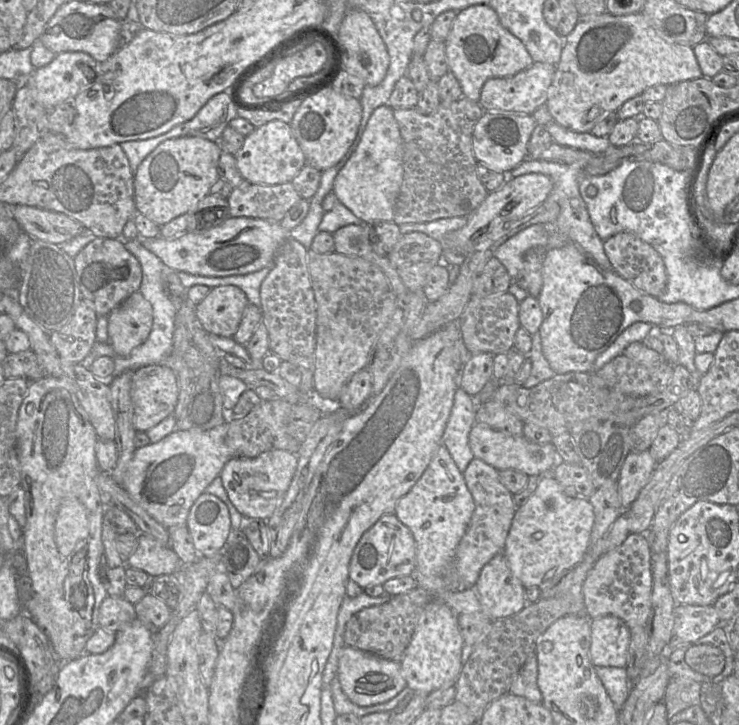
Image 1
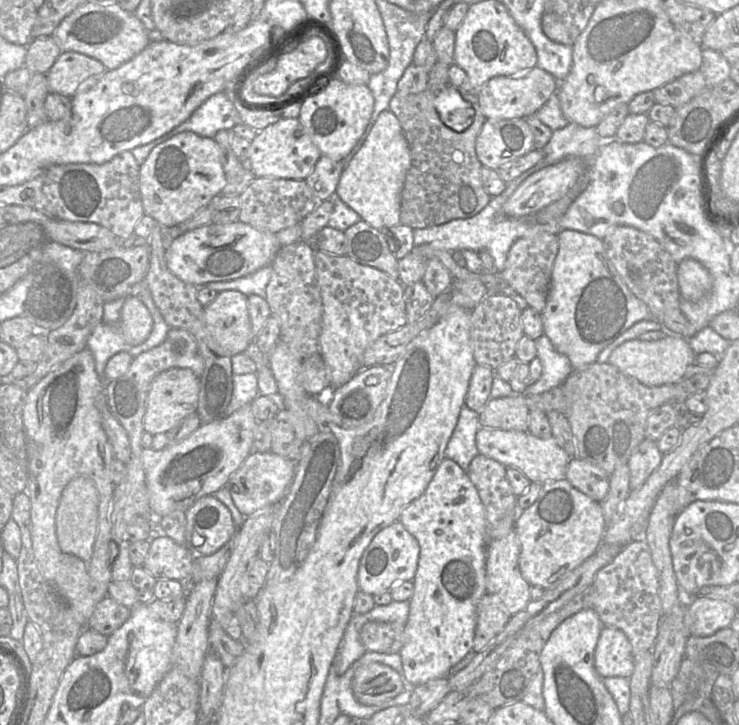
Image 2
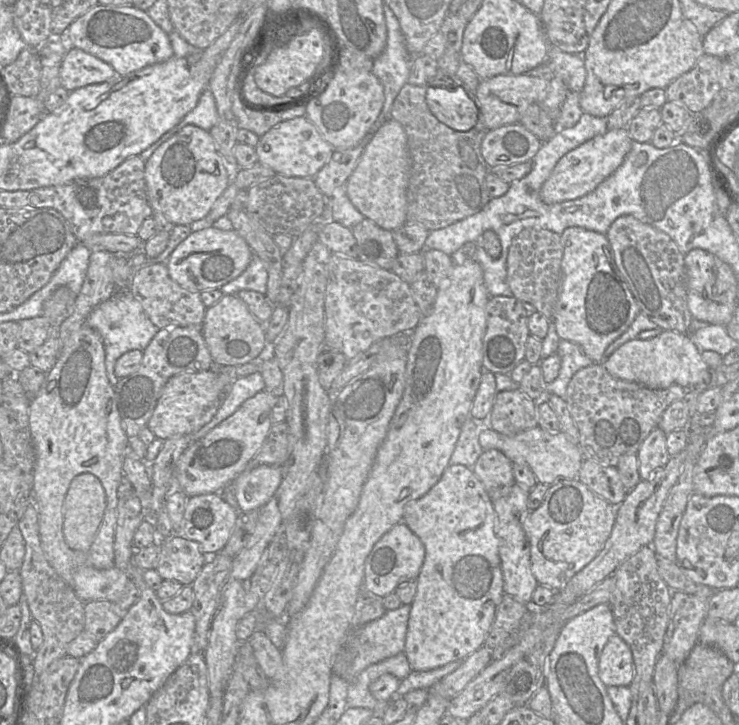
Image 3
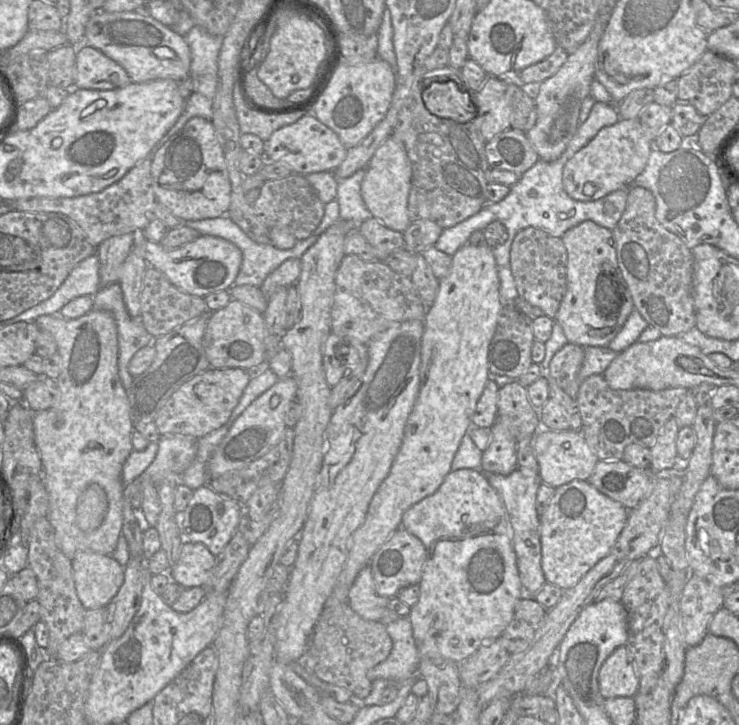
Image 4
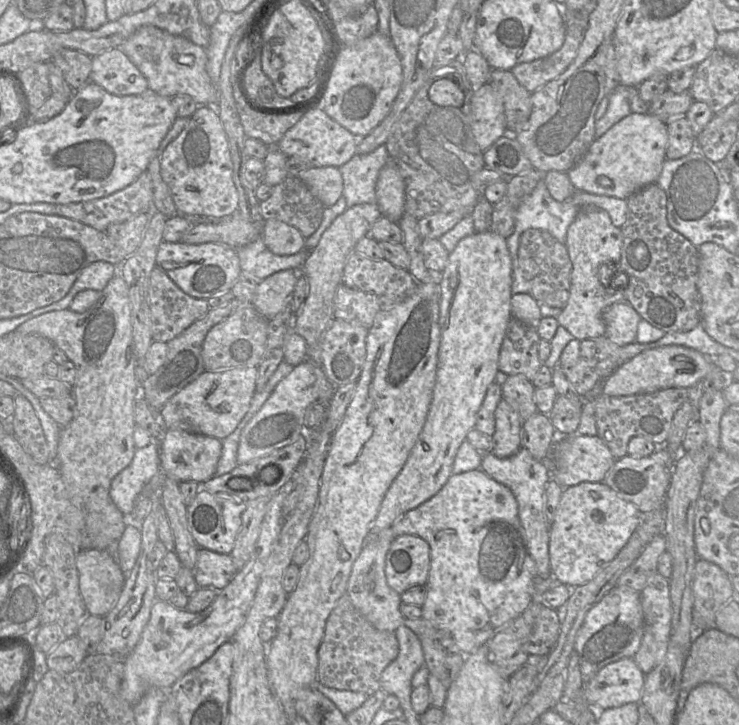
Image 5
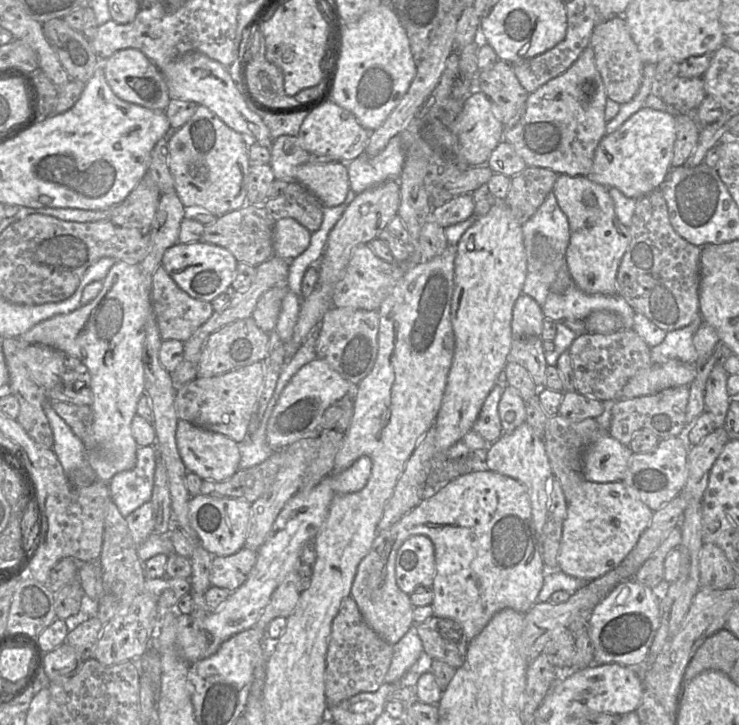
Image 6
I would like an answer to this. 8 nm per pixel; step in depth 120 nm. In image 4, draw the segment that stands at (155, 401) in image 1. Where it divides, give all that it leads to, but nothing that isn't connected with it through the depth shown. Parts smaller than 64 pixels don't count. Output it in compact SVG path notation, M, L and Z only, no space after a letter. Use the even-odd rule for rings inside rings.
M210 367L195 375L183 383L158 412L153 422L159 434L161 436L185 435L202 438L219 429L229 420L249 381L247 370L242 368L216 369Z

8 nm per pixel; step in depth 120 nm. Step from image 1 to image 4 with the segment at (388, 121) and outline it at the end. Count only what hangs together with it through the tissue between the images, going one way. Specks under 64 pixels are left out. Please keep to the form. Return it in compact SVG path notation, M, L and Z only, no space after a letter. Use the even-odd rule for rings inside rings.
M390 136L375 151L361 184L362 199L372 216L387 228L402 233L411 223L408 216L411 174L411 163L404 145Z

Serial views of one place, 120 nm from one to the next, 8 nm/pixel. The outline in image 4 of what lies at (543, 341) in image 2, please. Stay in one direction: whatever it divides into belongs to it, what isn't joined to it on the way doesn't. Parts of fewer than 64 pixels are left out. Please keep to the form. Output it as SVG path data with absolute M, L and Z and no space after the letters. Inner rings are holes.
M585 346L584 359L581 369L574 381L564 389L565 392L574 400L577 398L580 384L591 375L602 375L609 367L611 362L618 356L618 352L609 347Z

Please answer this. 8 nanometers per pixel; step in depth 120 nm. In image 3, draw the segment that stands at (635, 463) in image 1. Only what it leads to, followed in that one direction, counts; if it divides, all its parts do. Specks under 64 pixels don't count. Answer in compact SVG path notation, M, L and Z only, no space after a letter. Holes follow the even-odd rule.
M659 427L655 428L639 447L637 456L640 478L647 480L670 459L667 434Z

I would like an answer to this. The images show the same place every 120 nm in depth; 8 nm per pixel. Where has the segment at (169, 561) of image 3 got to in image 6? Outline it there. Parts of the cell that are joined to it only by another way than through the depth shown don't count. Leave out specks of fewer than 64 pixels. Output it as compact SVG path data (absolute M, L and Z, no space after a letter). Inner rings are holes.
M246 547L229 556L214 556L210 573L211 586L235 591L246 581L256 560L257 551Z

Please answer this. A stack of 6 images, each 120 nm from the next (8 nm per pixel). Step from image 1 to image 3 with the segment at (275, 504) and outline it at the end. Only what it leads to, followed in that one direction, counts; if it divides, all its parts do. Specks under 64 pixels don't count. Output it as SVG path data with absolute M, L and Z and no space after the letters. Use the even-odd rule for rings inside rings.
M259 465L251 470L245 469L232 482L238 508L243 512L259 510L273 497L280 486L281 480L281 466Z

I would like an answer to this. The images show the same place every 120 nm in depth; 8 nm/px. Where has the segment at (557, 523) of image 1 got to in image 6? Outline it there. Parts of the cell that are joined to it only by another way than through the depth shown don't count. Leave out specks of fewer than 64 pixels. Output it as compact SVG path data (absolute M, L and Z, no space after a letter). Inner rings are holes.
M583 480L567 505L558 553L558 570L586 583L615 569L637 544L640 535L651 522L653 511L628 489L622 481L595 483Z

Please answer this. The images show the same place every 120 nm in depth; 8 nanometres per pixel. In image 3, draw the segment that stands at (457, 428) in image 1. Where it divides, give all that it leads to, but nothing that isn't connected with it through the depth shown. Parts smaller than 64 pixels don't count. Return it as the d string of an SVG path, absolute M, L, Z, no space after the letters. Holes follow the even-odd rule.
M472 417L467 418L461 428L455 449L450 457L452 465L464 465L473 468L479 456L484 452L478 436L481 424Z

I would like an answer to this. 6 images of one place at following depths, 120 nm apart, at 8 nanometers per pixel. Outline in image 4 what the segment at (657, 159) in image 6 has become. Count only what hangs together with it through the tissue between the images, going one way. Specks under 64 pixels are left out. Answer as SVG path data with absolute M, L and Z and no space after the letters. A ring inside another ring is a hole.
M638 118L622 119L603 127L592 140L578 150L564 165L562 183L565 192L579 201L594 201L632 185L644 170L655 147L651 134Z

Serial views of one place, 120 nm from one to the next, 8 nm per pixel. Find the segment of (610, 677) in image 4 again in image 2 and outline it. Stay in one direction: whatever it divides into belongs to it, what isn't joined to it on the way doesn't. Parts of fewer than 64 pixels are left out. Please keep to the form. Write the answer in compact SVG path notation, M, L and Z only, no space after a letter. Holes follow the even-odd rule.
M603 626L594 652L594 667L601 678L630 678L634 657L632 645L622 630Z

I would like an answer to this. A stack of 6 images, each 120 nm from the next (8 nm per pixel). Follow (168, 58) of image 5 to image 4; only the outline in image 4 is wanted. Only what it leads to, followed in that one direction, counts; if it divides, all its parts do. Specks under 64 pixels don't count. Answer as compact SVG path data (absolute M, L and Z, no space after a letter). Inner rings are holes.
M103 8L95 10L86 24L85 44L97 48L120 64L134 83L160 79L181 82L190 77L191 51L184 36L155 20L145 10L129 12L107 12ZM160 47L173 50L176 58L158 57L156 50Z

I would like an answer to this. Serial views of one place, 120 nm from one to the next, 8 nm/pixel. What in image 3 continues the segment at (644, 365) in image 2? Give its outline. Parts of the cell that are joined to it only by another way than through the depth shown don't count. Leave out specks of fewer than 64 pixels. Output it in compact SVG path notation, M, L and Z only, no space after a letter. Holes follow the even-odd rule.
M663 330L658 336L629 340L603 359L603 367L615 378L635 382L652 390L666 389L672 385L692 388L709 378L709 366L690 340L689 333Z

